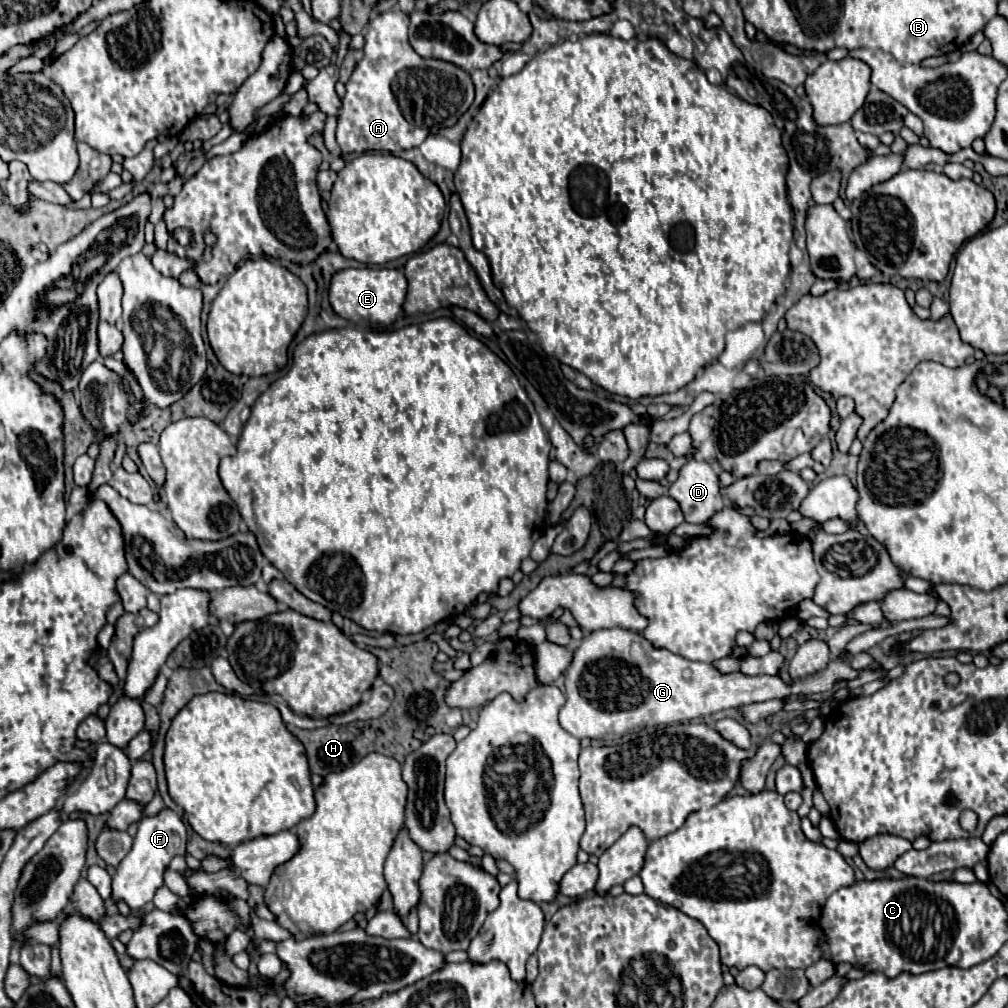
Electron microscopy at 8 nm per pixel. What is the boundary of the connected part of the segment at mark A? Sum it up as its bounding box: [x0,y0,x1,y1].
[336,12,474,154]

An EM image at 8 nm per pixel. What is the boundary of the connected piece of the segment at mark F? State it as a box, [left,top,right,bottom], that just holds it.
[112,808,186,910]

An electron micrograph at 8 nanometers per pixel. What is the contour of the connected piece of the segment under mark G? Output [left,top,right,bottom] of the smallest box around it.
[558,628,860,740]

